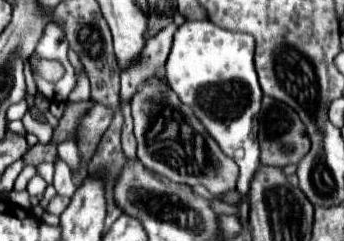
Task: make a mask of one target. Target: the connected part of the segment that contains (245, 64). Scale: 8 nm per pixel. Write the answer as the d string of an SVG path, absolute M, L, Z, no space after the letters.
M184 22L174 34L174 44L166 62L166 80L182 104L192 108L194 116L198 116L222 152L226 152L226 156L238 164L238 192L242 192L238 210L242 214L240 220L246 222L246 192L256 168L260 166L260 150L252 140L252 120L260 112L262 100L262 90L254 70L254 38L248 34L224 30L212 22Z

